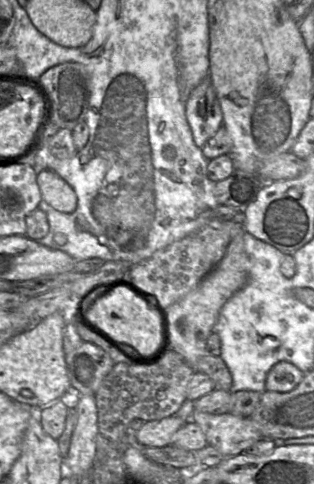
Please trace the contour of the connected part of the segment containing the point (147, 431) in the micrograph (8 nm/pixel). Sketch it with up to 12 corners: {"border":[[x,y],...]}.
{"border":[[176,415],[148,421],[136,432],[149,447],[171,445],[187,421]]}

